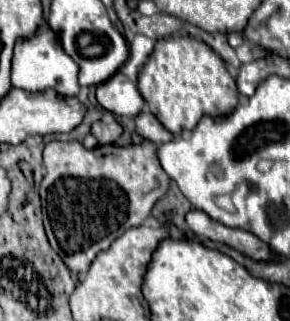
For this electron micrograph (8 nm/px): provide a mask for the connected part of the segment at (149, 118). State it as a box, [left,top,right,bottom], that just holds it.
[135,112,173,144]

